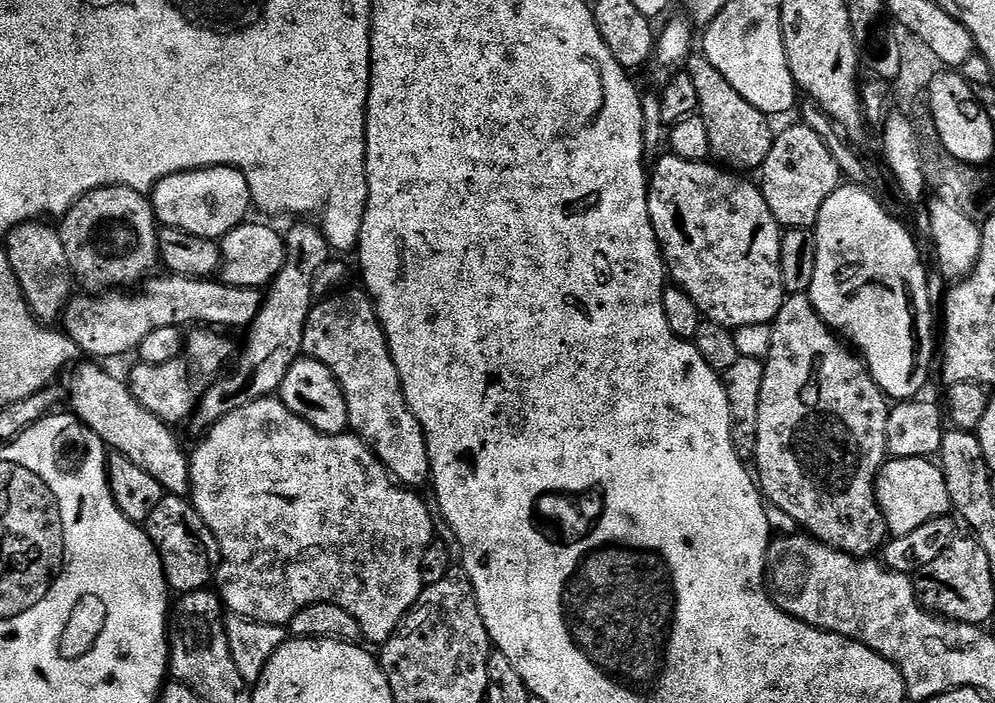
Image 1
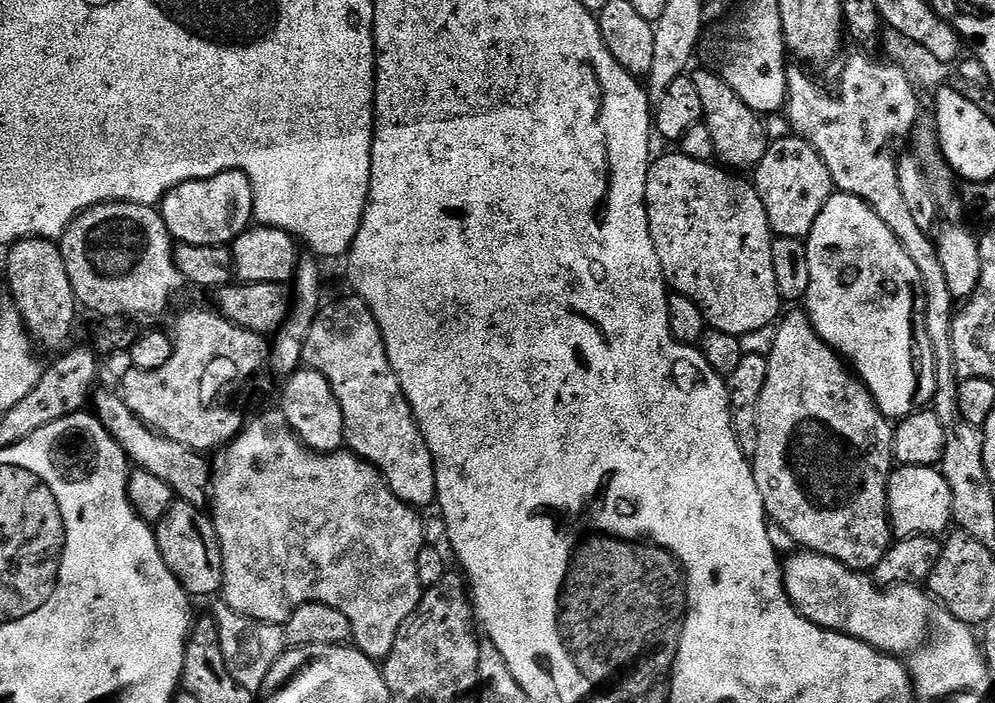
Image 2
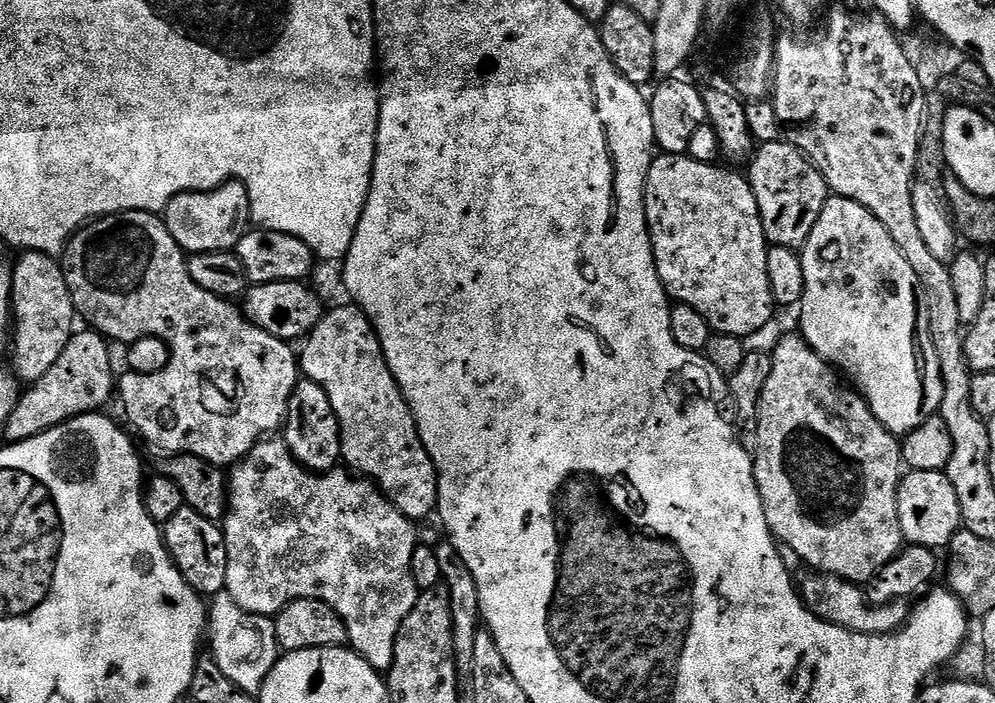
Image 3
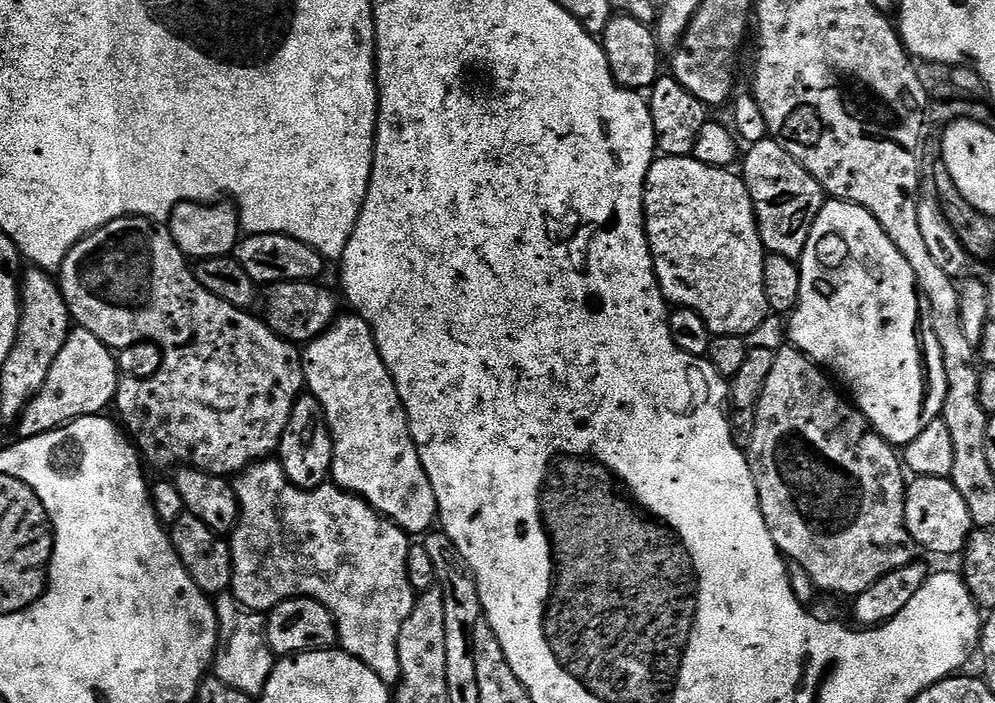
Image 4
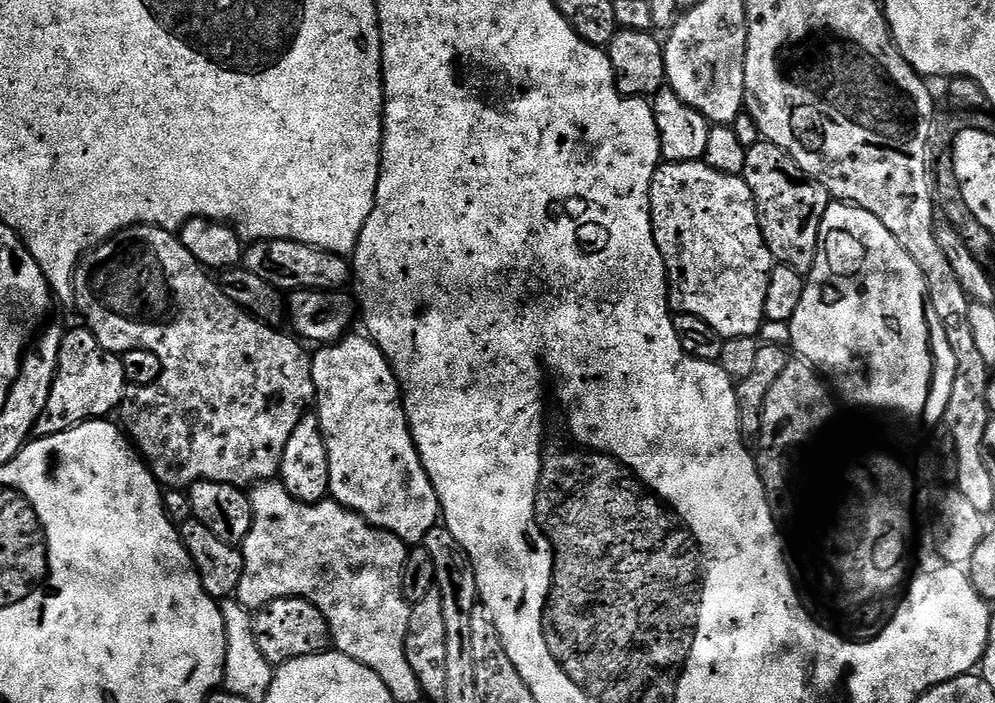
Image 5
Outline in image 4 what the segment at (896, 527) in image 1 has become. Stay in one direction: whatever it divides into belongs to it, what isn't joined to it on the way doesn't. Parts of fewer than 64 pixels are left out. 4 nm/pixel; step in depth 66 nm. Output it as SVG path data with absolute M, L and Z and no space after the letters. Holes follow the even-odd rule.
M925 476L915 477L908 484L908 493L906 494L906 526L910 534L916 539L917 545L928 552L937 552L940 556L959 557L968 544L968 538L974 531L974 525L970 518L970 510L966 510L966 502L962 494L952 484L951 479L926 478Z

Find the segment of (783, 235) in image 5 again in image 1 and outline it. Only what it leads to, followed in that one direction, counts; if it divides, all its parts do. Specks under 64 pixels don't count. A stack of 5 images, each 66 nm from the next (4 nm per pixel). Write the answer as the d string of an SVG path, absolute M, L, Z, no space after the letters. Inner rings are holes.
M803 122L790 125L784 133L780 132L775 137L773 149L766 156L758 175L760 175L758 187L766 198L766 206L770 206L770 214L774 214L774 218L784 230L790 228L815 229L818 214L822 210L822 206L826 206L826 198L830 198L830 194L834 194L834 190L841 187L842 184L842 173L834 158L829 141Z

